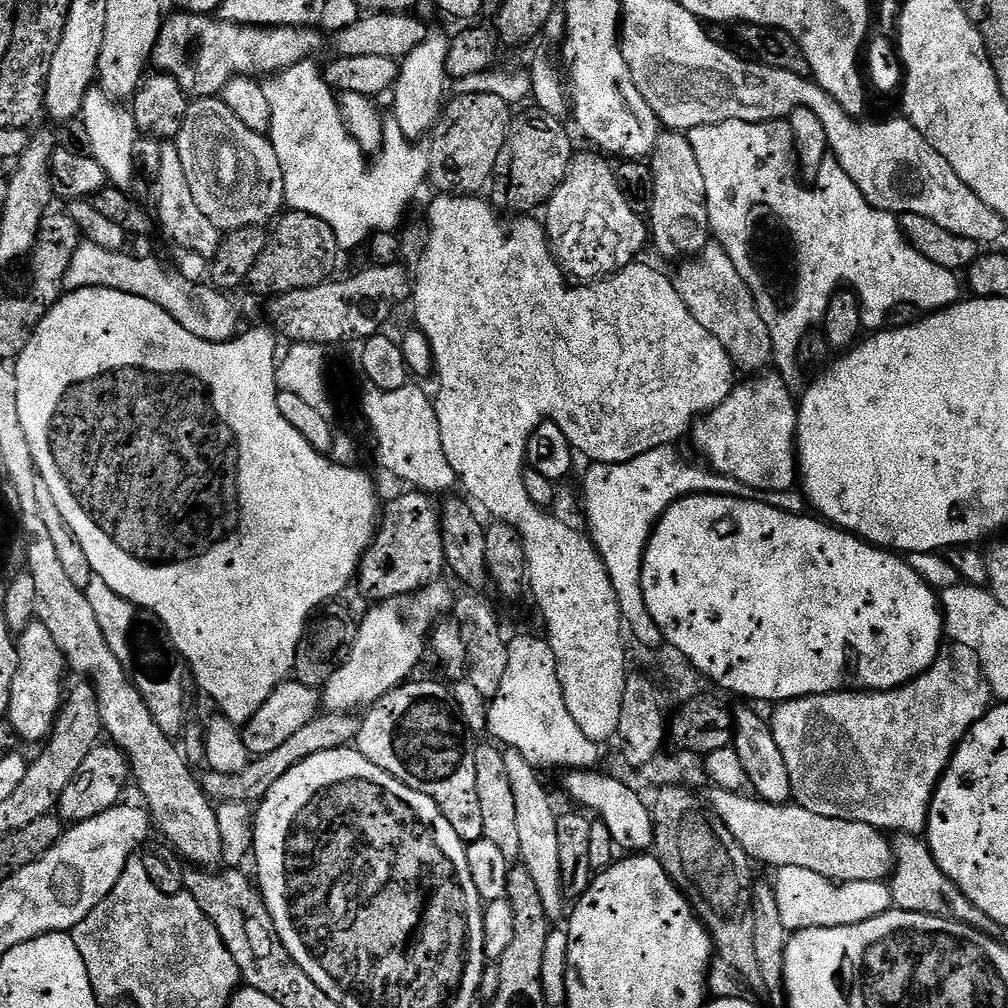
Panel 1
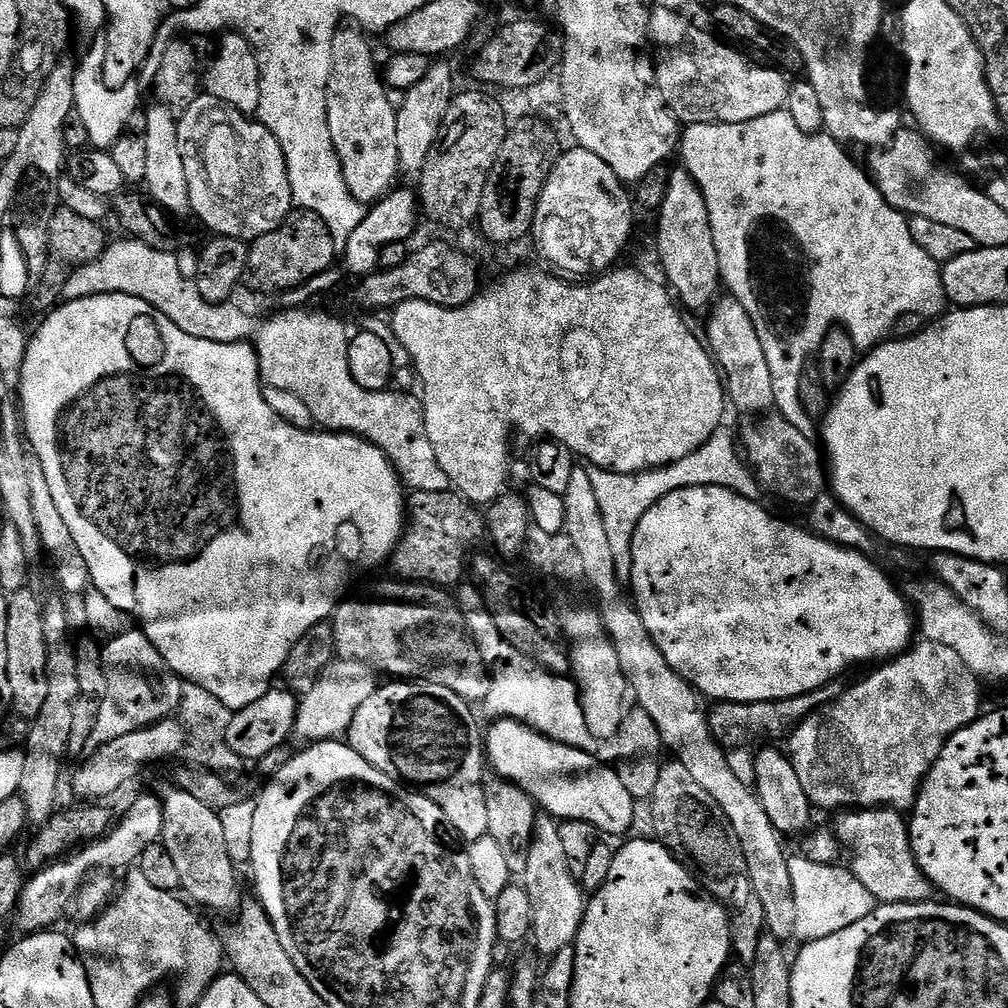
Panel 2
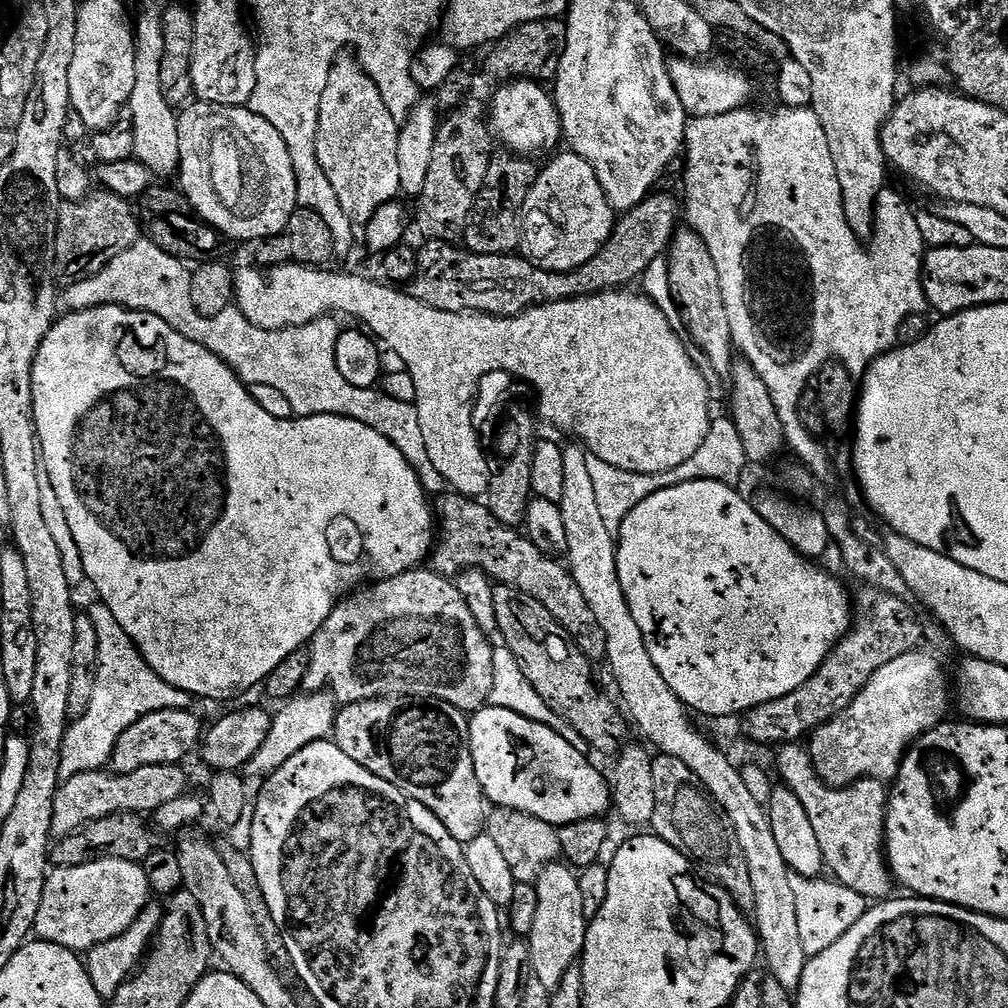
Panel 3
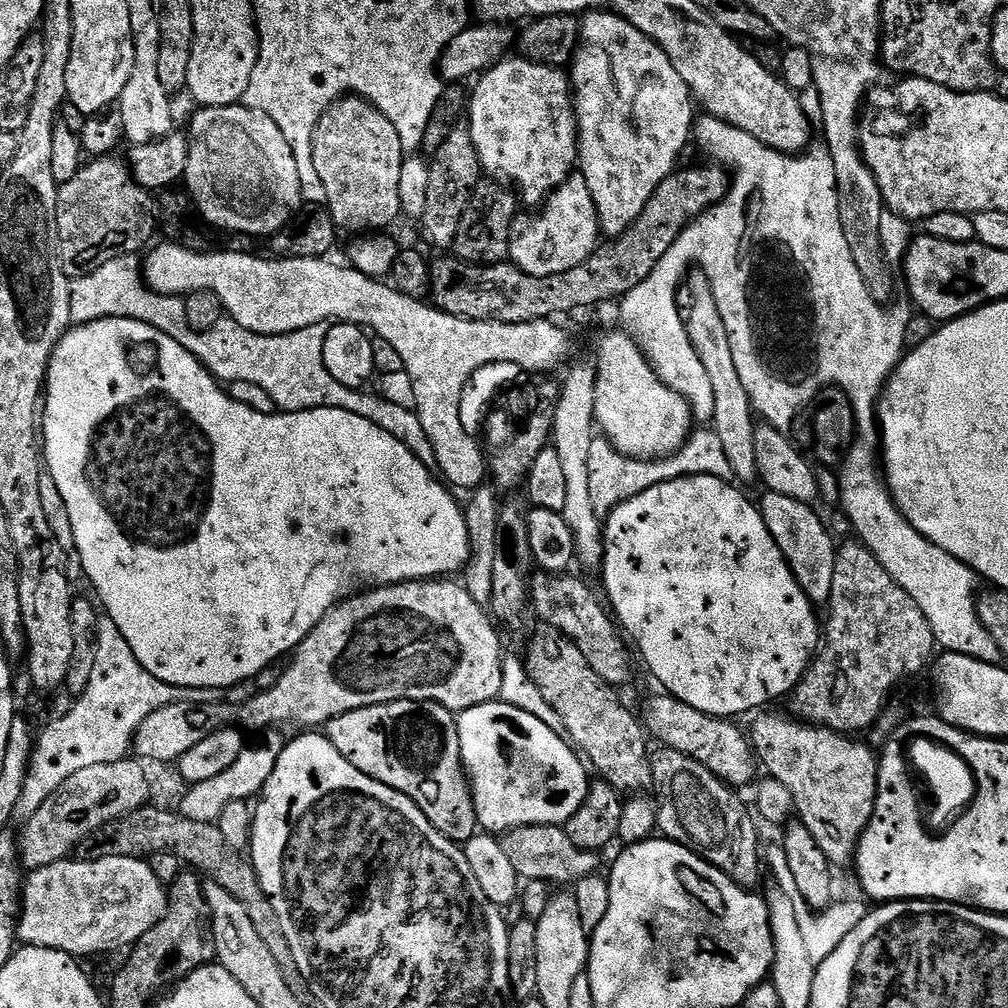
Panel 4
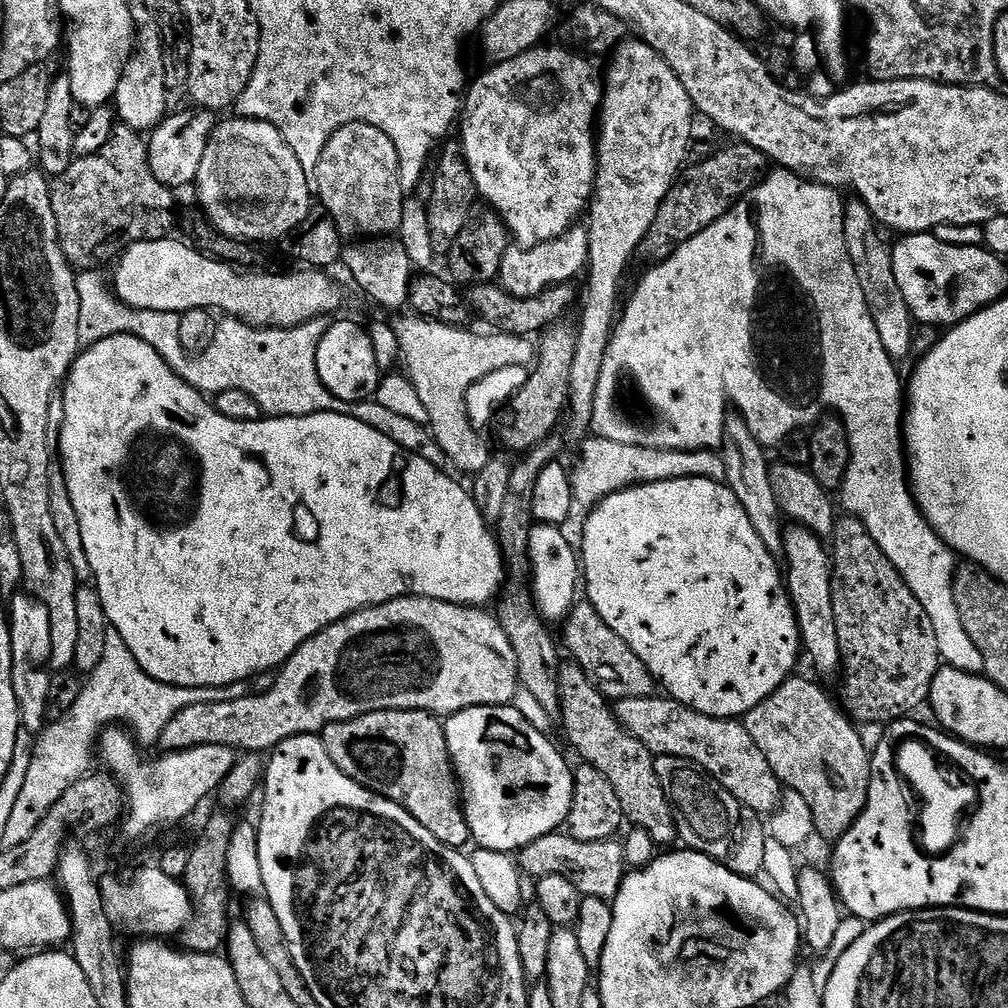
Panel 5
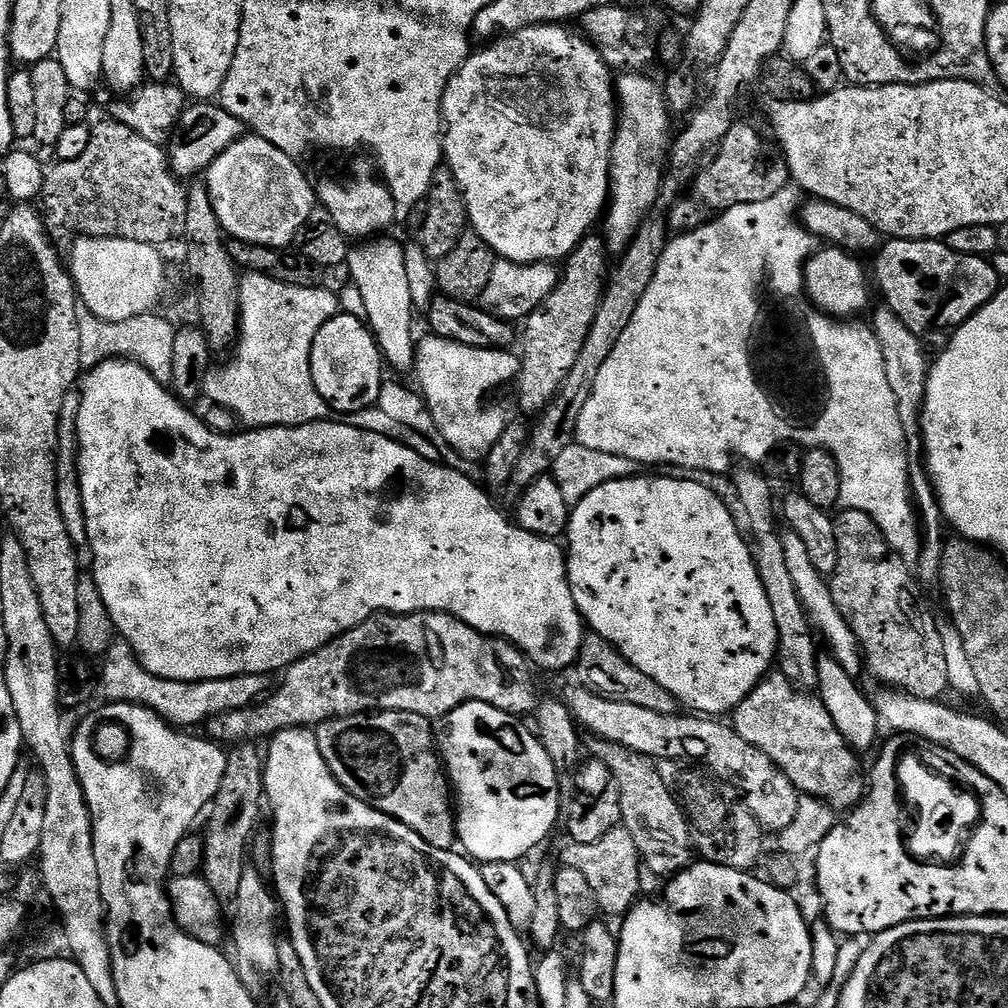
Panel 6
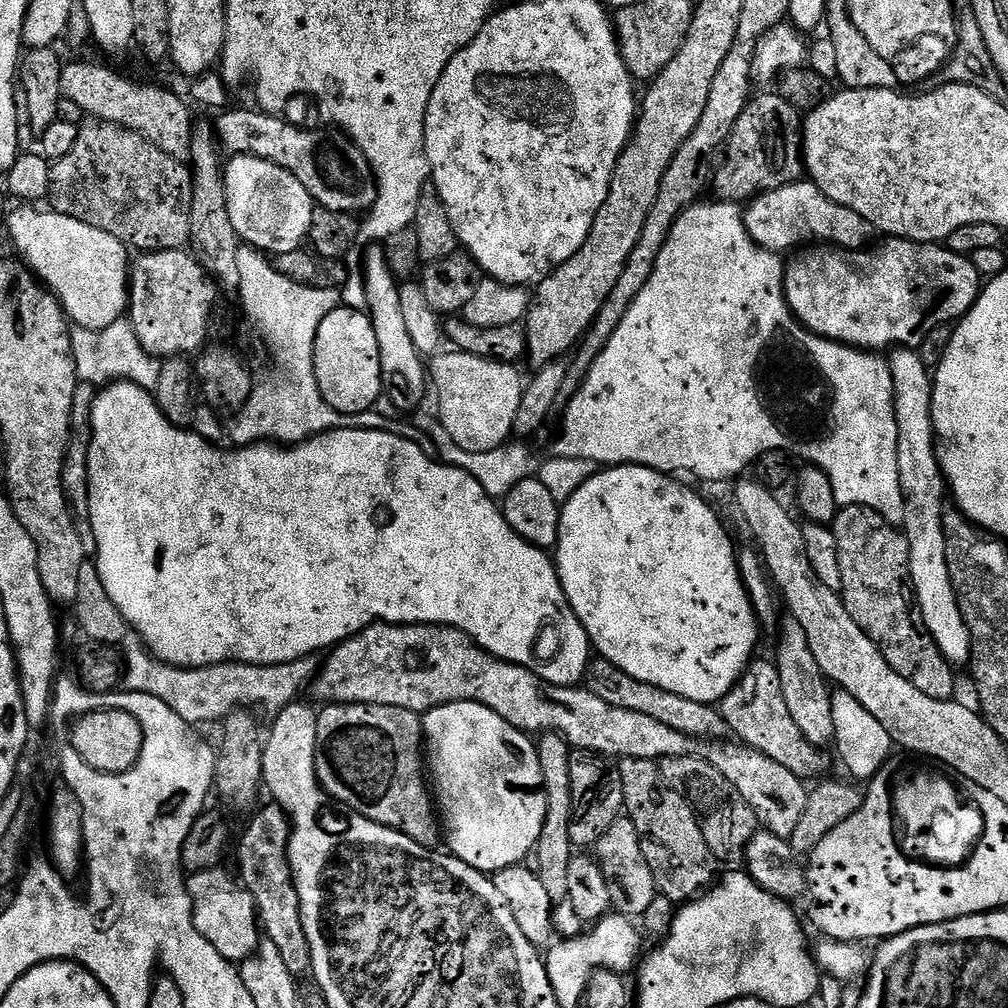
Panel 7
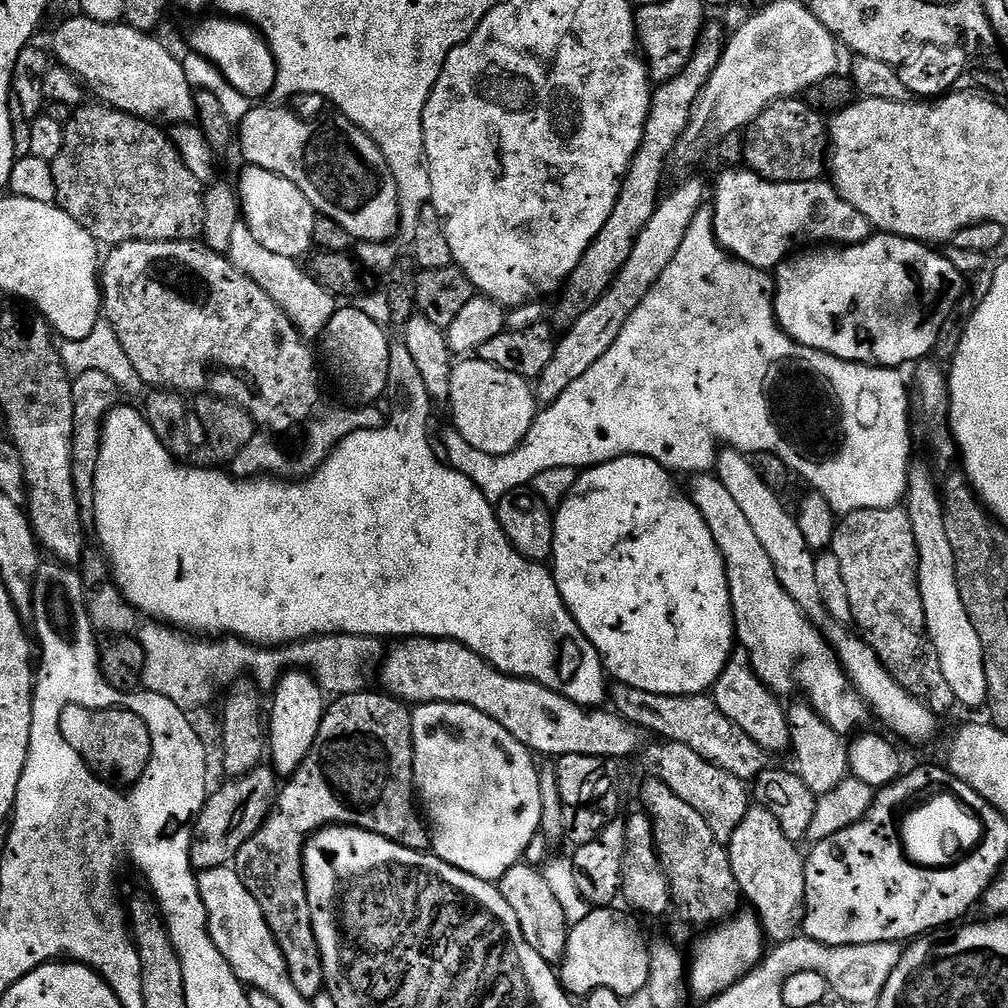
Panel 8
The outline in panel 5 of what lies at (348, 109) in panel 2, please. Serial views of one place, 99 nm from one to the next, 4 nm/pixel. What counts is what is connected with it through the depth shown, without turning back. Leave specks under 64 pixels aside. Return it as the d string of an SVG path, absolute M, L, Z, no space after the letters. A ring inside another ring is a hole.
M348 123L340 127L323 147L318 166L315 168L315 176L318 182L317 199L321 207L334 218L343 239L389 237L399 231L406 196L401 186L398 150L395 149L394 142L387 138L382 130L368 123Z

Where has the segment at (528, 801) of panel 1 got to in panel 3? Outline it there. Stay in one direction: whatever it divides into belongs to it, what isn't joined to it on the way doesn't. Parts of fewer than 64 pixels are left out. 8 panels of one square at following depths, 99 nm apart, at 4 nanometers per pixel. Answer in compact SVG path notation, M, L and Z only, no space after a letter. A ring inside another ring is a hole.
M556 861L548 864L535 883L539 902L528 941L533 975L546 992L559 987L566 970L577 963L584 950L590 920L584 914L579 882L577 873L567 863Z

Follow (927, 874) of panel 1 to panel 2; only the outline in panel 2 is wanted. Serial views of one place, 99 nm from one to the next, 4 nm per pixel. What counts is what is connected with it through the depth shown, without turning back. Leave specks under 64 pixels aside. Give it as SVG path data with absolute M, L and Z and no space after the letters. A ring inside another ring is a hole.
M857 808L844 810L834 825L837 840L852 851L852 872L884 906L920 906L934 895L932 884L914 858L908 837L908 820L893 808Z

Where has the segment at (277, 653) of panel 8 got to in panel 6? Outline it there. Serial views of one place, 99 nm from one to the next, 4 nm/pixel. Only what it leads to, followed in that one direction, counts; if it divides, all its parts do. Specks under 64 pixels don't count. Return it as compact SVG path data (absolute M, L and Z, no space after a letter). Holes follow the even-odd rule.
M117 639L116 643L108 647L102 657L102 663L102 692L108 695L109 701L117 704L141 704L143 708L154 710L167 724L180 730L191 729L191 724L203 725L213 716L226 714L230 710L250 708L269 691L269 677L254 674L194 682L158 678L140 665L136 651L122 639Z

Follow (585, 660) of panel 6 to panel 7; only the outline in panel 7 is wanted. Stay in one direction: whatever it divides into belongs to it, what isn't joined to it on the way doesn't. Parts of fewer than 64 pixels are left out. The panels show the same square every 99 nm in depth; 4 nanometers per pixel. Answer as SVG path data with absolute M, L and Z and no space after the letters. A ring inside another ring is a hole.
M596 658L589 663L586 687L610 706L634 710L634 714L646 714L646 718L655 718L662 722L662 726L670 726L670 730L678 730L678 734L693 736L696 740L720 742L730 732L728 723L720 717L719 711L713 705L683 700L681 696L675 696L646 682L638 682L638 678L630 678L630 674L618 670L618 666L614 666L609 660Z

